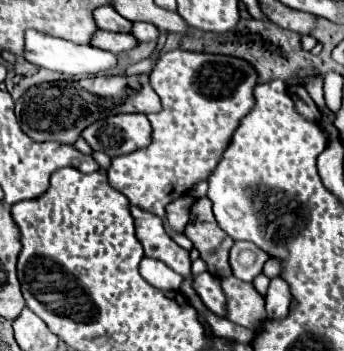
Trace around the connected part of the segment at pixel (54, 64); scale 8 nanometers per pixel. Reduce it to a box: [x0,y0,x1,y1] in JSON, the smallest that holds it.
[23,30,117,74]

